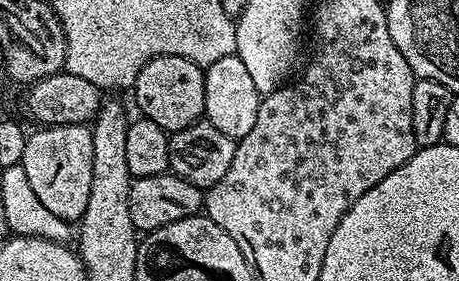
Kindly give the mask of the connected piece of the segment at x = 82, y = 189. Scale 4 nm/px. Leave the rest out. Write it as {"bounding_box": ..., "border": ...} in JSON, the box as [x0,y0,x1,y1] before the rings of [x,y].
{"bounding_box":[20,124,92,222],"border":[[[89,124],[51,125],[35,130],[26,138],[20,166],[28,175],[32,192],[56,219],[81,222],[84,207],[88,207],[88,194],[92,192],[92,128]]]}

